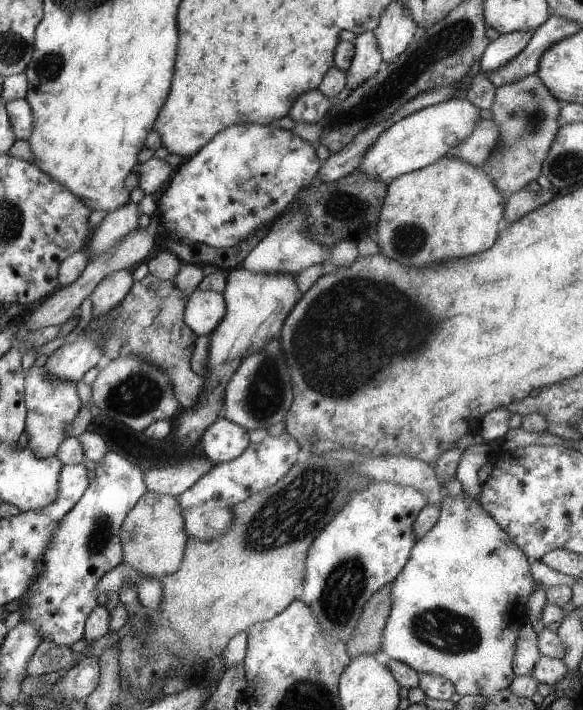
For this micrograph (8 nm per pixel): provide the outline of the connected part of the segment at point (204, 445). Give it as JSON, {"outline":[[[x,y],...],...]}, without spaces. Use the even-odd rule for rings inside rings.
{"outline":[[[219,416],[205,429],[199,448],[213,464],[219,464],[237,458],[249,443],[247,431],[242,426]]]}

